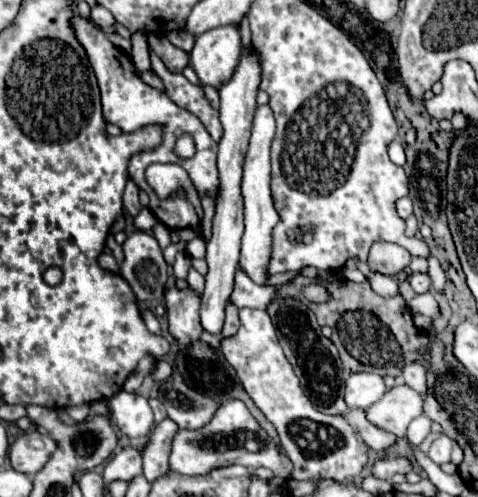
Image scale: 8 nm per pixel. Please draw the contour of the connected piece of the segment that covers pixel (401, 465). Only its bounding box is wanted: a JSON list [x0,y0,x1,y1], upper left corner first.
[372,458,412,480]

